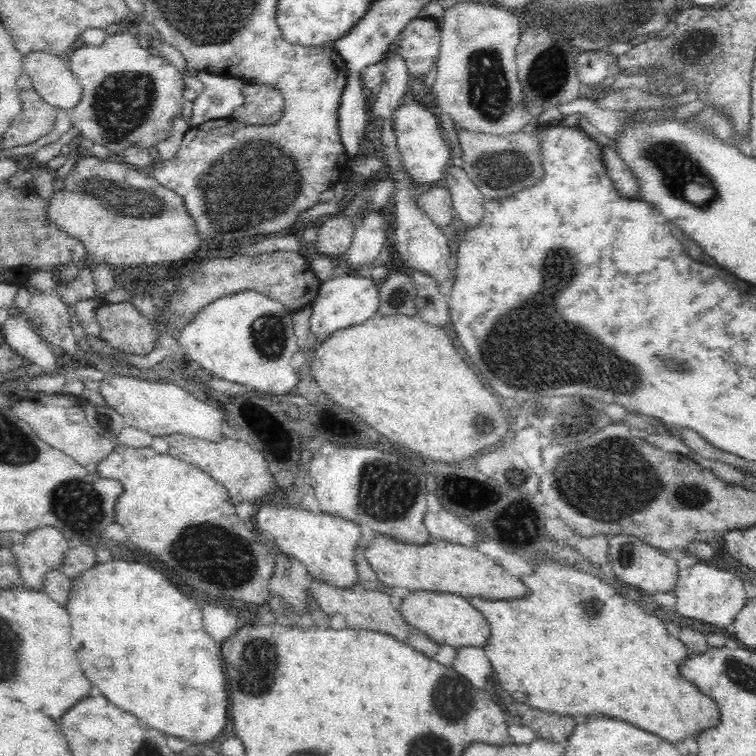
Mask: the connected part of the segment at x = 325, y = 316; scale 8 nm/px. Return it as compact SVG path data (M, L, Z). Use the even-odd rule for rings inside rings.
M347 275L342 277L330 278L321 284L316 298L312 305L312 314L309 318L308 327L314 334L316 342L328 340L328 336L343 328L348 328L377 314L379 307L379 282L368 276Z

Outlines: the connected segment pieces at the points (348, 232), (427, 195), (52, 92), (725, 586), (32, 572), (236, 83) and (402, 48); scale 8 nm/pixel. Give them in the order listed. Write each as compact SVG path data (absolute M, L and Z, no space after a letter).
M342 215L322 219L318 237L312 244L320 254L343 257L350 248L356 223L350 217Z
M434 186L429 191L421 192L417 198L417 205L426 212L434 224L440 229L451 224L455 213L451 194L443 186Z
M44 51L29 52L23 58L23 72L30 77L34 90L42 100L51 106L66 111L76 108L80 104L84 88L76 80L73 72L70 70L67 55L56 56Z
M706 562L679 570L677 586L673 590L676 594L675 609L680 616L694 618L716 628L726 628L733 624L747 601L744 581L738 575L712 568Z
M42 526L26 533L22 543L14 543L10 549L19 567L21 584L26 589L42 591L46 572L62 567L68 542L61 530Z
M199 71L197 78L204 84L204 91L194 100L194 111L188 128L209 120L227 118L245 104L243 89L249 86L243 78L224 73Z
M418 16L397 36L384 57L389 59L400 53L406 61L408 74L415 80L427 75L430 68L436 65L440 43L440 25L431 18Z

